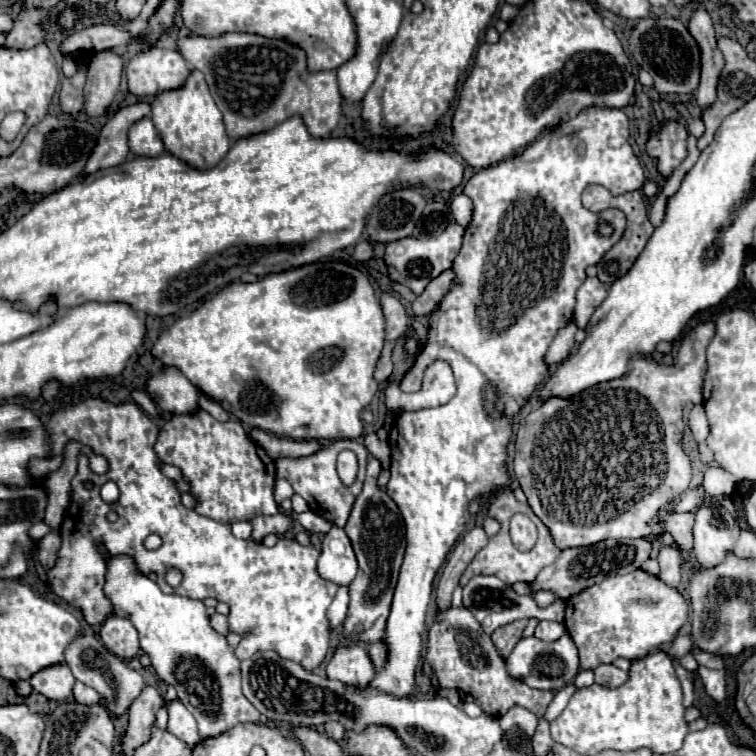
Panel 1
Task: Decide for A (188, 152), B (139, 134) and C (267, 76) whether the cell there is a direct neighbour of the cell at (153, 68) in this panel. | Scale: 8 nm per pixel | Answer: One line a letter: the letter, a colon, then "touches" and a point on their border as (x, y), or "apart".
A: touches (176, 88)
B: apart
C: touches (182, 57)

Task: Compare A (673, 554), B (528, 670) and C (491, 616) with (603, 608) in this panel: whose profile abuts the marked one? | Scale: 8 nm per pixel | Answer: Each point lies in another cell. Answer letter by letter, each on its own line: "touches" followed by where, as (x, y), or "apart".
A: touches (667, 584)
B: touches (575, 647)
C: touches (565, 611)

